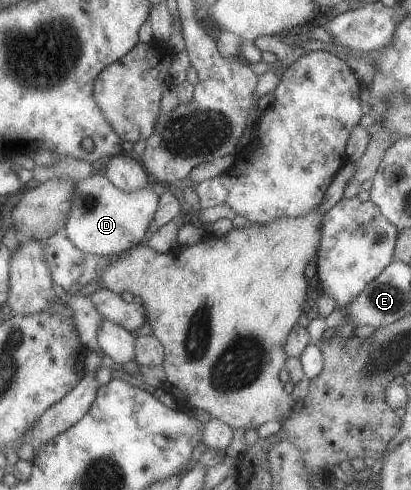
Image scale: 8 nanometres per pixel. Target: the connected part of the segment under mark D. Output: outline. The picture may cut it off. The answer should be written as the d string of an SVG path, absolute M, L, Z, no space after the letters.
M91 175L73 181L73 195L69 203L71 205L62 232L71 241L71 245L85 254L109 257L141 244L159 207L159 197L151 186L126 193L104 176Z

